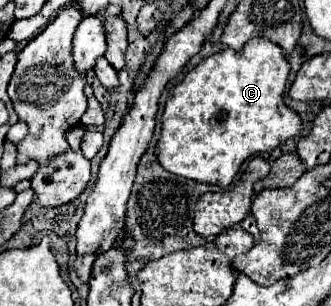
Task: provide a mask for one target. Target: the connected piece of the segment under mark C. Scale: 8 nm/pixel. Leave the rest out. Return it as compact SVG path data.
M250 39L242 51L222 49L210 57L204 57L184 79L170 89L170 95L162 113L162 135L156 145L158 163L180 177L228 187L240 165L256 153L272 151L280 141L286 141L300 133L302 123L298 113L284 105L284 91L290 73L290 65L280 47L268 43L268 39Z

